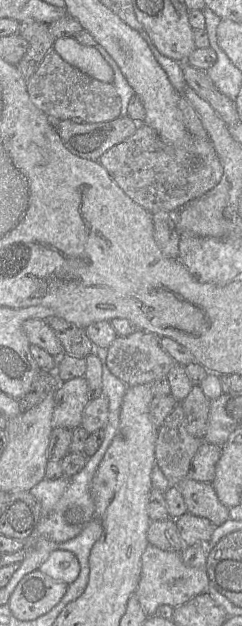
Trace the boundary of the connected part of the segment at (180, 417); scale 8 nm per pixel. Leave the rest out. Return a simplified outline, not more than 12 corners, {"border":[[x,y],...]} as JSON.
{"border":[[178,403],[158,429],[155,457],[171,485],[203,439]]}

